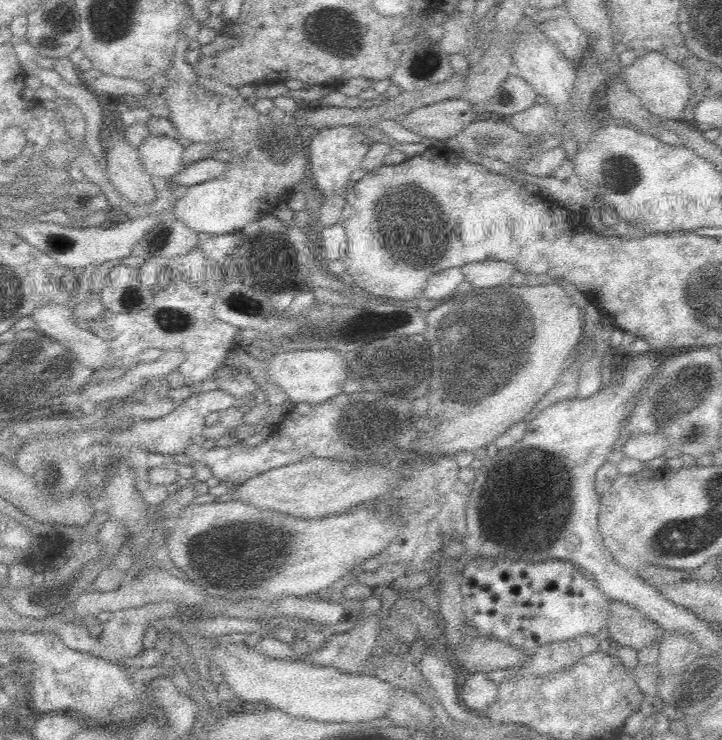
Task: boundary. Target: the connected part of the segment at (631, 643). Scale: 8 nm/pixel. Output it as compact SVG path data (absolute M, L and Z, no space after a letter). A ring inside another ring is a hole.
M622 601L609 602L608 624L610 640L618 646L632 647L639 651L652 641L660 642L663 630L635 606Z

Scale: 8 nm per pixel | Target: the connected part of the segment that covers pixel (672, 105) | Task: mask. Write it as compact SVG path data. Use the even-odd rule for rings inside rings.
M656 50L638 57L636 61L625 68L624 78L628 89L640 97L642 105L655 117L664 120L681 120L692 94L689 73L678 63Z

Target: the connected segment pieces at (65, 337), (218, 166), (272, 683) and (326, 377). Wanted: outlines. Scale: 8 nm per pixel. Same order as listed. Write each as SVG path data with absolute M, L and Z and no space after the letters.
M67 305L38 306L31 316L35 331L60 341L70 353L80 357L83 366L92 366L94 370L104 368L104 360L109 362L107 344L93 330L77 327L73 310L69 310Z
M222 155L208 157L190 164L183 171L171 177L171 182L174 186L194 187L205 180L215 179L224 171L225 158Z
M220 646L214 648L210 654L210 660L216 662L222 672L226 674L226 682L230 684L234 696L247 701L247 707L250 702L266 702L268 706L276 706L289 715L312 719L317 721L350 721L350 722L368 722L374 718L384 716L386 708L391 703L391 694L394 687L388 682L380 680L376 674L355 674L342 672L334 667L312 666L304 662L282 662L282 660L272 660L264 656L261 652L252 652L244 646Z
M330 348L280 352L280 354L272 355L262 366L247 363L246 367L260 383L267 379L267 376L263 375L270 373L270 380L280 384L282 390L288 394L288 399L294 404L301 402L322 404L334 398L336 394L340 394L348 378L345 355L339 350Z

